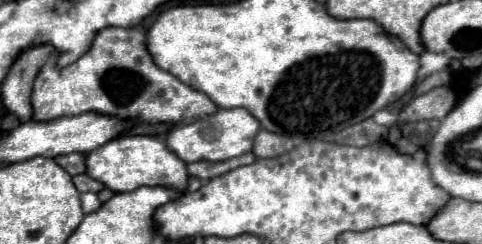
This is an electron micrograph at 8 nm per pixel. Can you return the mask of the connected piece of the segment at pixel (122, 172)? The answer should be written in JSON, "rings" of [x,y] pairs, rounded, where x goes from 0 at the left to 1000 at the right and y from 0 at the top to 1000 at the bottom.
{"rings":[[[257,553],[187,619],[178,635],[178,717],[216,750],[241,791],[278,783],[295,758],[336,758],[361,766],[369,783],[386,783],[390,766],[386,668],[373,668],[373,652],[365,652],[365,635],[357,635],[357,619],[340,602],[340,578],[311,553]]]}

